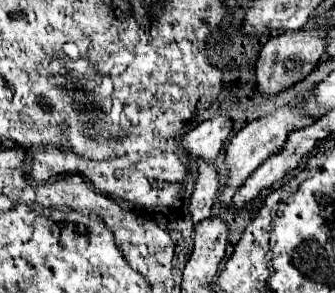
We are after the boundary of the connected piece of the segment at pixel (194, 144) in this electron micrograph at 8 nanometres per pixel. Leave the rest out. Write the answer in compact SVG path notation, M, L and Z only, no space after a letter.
M218 115L214 119L202 121L198 127L188 131L182 137L182 145L192 155L204 157L208 163L212 163L218 157L230 131L232 131L232 119L226 115Z

